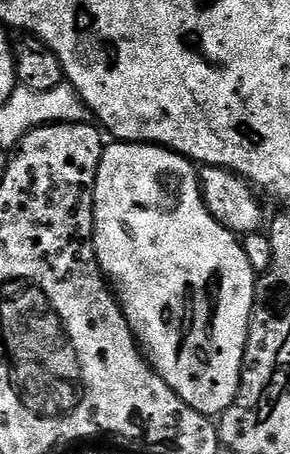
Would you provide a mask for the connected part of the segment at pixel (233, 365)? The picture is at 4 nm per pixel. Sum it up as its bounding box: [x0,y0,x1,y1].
[92,144,258,418]

